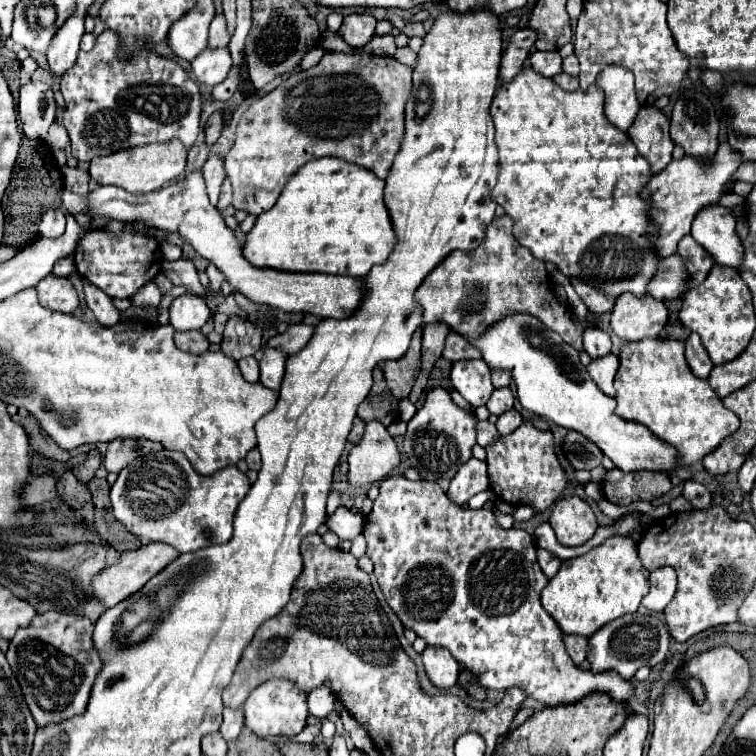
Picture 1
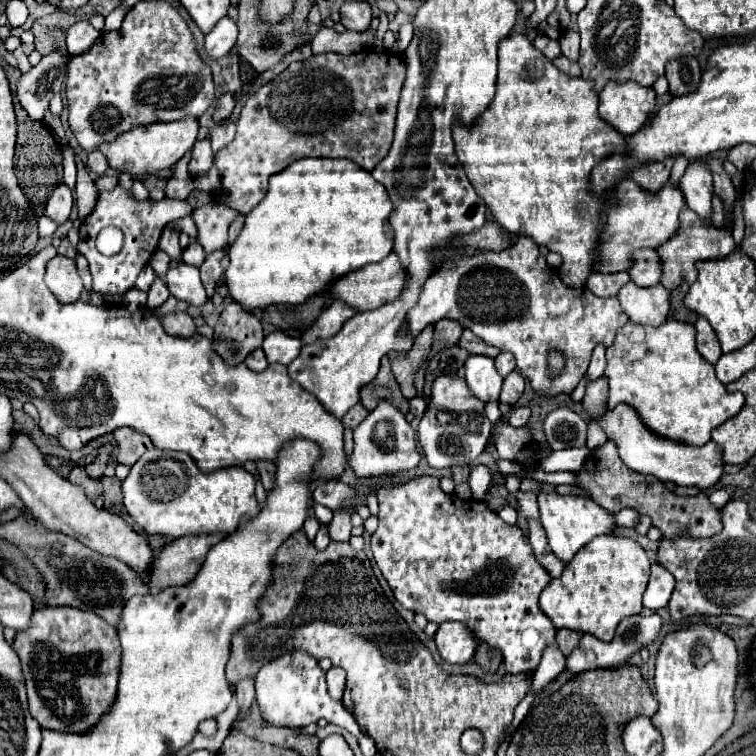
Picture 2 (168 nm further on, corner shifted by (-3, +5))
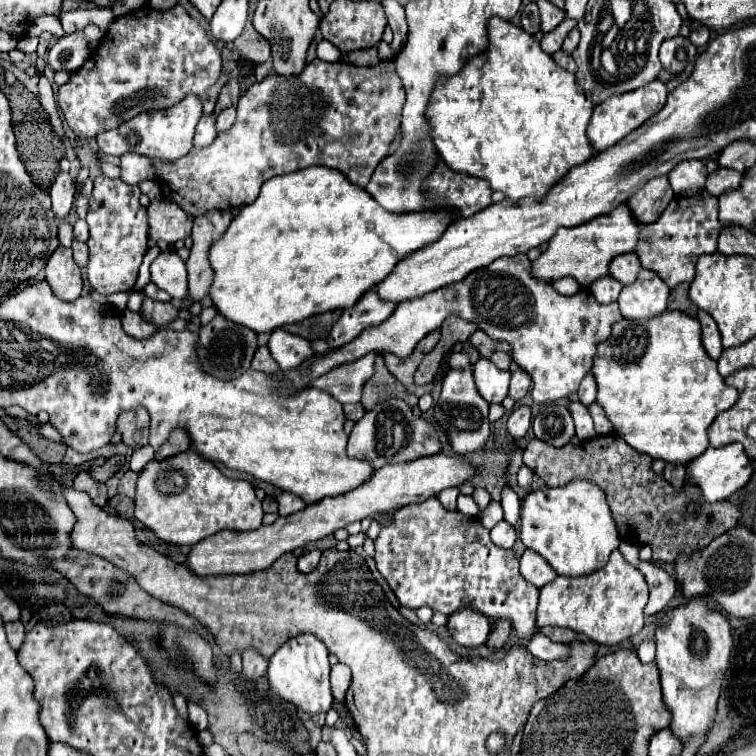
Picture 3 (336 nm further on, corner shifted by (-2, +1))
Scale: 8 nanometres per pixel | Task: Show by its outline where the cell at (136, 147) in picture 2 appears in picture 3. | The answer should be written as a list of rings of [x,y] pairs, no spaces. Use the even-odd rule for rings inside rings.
[[[186,96],[184,102],[168,108],[168,110],[152,110],[152,112],[138,114],[136,118],[118,126],[116,130],[100,134],[96,140],[98,140],[100,152],[104,152],[104,154],[124,156],[126,152],[138,152],[138,154],[144,154],[144,156],[154,158],[154,160],[172,162],[172,160],[178,160],[190,152],[194,130],[196,130],[200,116],[202,116],[200,98]]]

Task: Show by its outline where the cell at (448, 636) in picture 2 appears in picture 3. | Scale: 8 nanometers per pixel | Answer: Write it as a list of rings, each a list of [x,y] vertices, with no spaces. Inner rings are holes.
[[[460,610],[458,614],[452,614],[446,624],[448,634],[452,640],[466,648],[476,648],[486,642],[490,632],[490,620],[474,610]]]

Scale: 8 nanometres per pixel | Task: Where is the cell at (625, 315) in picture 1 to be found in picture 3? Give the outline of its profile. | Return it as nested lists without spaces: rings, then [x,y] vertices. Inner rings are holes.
[[[640,270],[632,286],[624,286],[618,298],[620,312],[628,320],[650,320],[666,310],[670,288],[652,270]]]

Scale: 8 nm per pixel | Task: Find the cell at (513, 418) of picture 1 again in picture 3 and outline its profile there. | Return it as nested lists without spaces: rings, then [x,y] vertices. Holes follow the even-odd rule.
[[[518,406],[508,416],[508,432],[518,440],[530,430],[530,422],[532,422],[532,410],[528,406]]]

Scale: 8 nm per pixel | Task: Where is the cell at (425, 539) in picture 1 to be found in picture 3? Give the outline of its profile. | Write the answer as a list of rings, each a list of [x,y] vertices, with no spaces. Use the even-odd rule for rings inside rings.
[[[428,498],[428,502],[400,508],[390,520],[380,522],[380,534],[374,546],[378,572],[404,608],[418,610],[428,606],[442,614],[470,608],[490,620],[510,620],[522,644],[532,638],[540,590],[522,578],[518,558],[512,550],[494,546],[490,530],[478,518],[464,516],[458,510],[450,512],[438,498]]]

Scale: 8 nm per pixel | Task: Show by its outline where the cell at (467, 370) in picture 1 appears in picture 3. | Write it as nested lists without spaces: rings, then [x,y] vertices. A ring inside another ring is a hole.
[[[480,358],[472,368],[480,396],[490,404],[502,404],[502,400],[508,396],[510,372],[498,370],[488,358]]]

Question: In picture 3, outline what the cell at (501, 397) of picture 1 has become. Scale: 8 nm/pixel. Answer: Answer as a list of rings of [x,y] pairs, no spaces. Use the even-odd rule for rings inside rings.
[[[516,370],[512,374],[512,380],[510,380],[510,392],[508,392],[508,396],[518,402],[518,400],[522,400],[526,396],[528,388],[530,388],[530,376],[524,370]]]

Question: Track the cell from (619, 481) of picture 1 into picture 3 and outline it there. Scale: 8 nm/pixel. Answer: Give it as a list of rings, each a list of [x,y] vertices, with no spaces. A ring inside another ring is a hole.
[[[616,434],[596,436],[588,442],[582,442],[580,446],[568,444],[562,448],[554,448],[534,438],[524,450],[524,464],[532,468],[548,486],[562,486],[574,478],[604,486],[606,500],[610,504],[622,540],[652,546],[652,558],[658,562],[674,562],[680,552],[690,554],[696,548],[704,548],[712,542],[712,538],[728,532],[738,524],[736,504],[728,500],[704,504],[702,496],[692,488],[674,492],[668,482],[664,484],[662,476],[650,470],[652,458],[632,450]],[[646,478],[650,488],[644,486]]]

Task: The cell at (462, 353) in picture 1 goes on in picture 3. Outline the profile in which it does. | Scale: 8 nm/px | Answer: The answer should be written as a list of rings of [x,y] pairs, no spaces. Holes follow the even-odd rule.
[[[476,330],[476,332],[472,334],[470,342],[472,342],[472,346],[478,350],[478,354],[484,356],[484,358],[490,358],[490,356],[492,356],[494,352],[498,352],[498,350],[510,352],[510,346],[508,346],[506,342],[496,342],[496,340],[488,338],[482,330]]]

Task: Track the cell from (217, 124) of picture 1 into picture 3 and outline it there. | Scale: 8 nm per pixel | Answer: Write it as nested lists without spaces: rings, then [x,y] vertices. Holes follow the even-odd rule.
[[[230,80],[230,82],[222,88],[222,92],[220,92],[220,96],[218,96],[214,116],[218,116],[218,114],[220,114],[224,108],[228,108],[228,106],[236,106],[236,104],[238,104],[238,98],[240,98],[240,86],[238,86],[236,80]]]

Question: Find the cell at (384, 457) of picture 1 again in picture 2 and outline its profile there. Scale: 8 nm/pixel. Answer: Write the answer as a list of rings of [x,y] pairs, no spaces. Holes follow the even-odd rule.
[[[381,402],[369,416],[355,428],[353,432],[353,452],[351,452],[351,470],[359,478],[369,478],[369,474],[395,474],[403,470],[411,470],[419,464],[421,454],[417,450],[417,432],[405,420],[391,402]]]

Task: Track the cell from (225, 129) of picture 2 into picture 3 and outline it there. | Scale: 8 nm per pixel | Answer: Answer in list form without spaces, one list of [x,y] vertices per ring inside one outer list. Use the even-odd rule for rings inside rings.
[[[234,106],[222,110],[220,116],[216,118],[216,132],[222,134],[224,130],[228,130],[228,128],[234,124],[234,120],[236,120],[236,108],[234,108]]]

